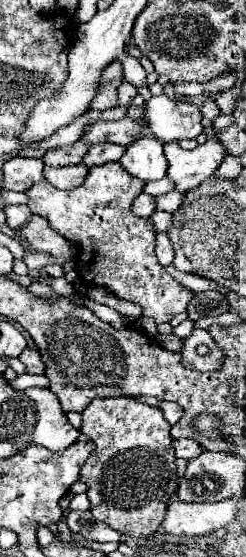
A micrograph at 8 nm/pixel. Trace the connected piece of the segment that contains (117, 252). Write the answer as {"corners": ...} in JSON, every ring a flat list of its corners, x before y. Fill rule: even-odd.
{"corners":[[112,161,88,169,82,187,72,191,46,189,46,181,40,181,26,193,30,197,28,207,32,213,48,219,50,227,66,239,82,243,82,251,78,255,80,261,76,261,76,267,86,283,102,285,114,295,142,305,146,317,156,319,156,323,164,323,186,311,186,305,194,293,174,281,158,263,154,255,156,233,152,223,130,211,132,199,136,199,142,187,144,183,136,183,136,179,132,179,132,175,128,175,118,161]]}

